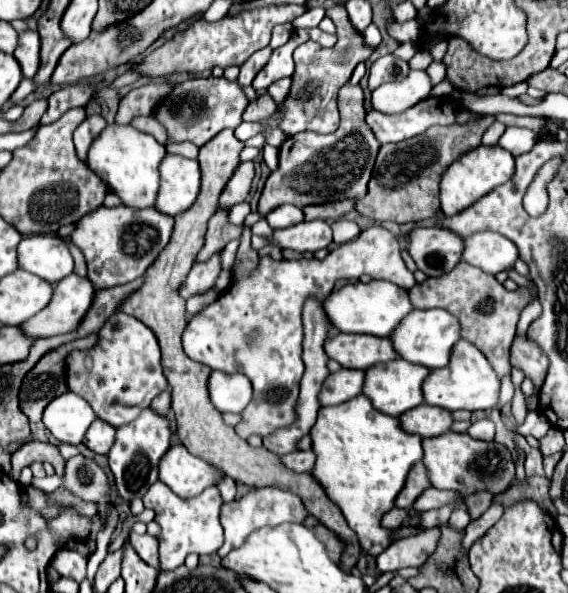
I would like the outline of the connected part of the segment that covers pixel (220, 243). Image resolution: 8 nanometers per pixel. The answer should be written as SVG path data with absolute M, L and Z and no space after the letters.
M220 208L210 220L208 220L208 232L206 232L206 244L198 254L198 262L208 260L214 252L222 250L230 240L240 238L242 234L242 226L232 226L228 220L228 212L226 208Z

